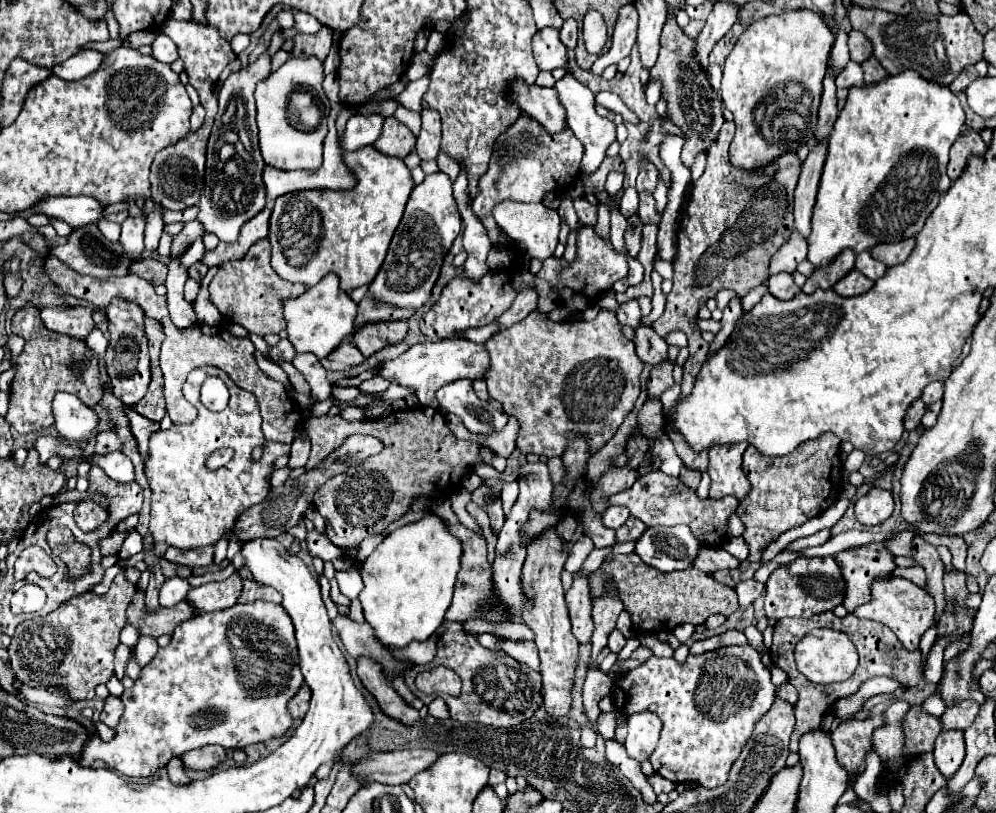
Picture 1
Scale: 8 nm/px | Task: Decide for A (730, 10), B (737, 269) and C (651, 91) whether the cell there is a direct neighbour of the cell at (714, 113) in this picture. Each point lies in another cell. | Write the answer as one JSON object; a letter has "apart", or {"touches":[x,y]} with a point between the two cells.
{"A":{"touches":[697,59]},"B":{"touches":[717,136]},"C":{"touches":[660,82]}}

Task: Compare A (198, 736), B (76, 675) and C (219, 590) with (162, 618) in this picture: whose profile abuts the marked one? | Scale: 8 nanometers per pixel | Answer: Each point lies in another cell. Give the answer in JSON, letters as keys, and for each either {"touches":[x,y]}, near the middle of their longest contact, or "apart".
{"A":{"touches":[181,622]},"B":{"touches":[127,607]},"C":{"touches":[190,606]}}

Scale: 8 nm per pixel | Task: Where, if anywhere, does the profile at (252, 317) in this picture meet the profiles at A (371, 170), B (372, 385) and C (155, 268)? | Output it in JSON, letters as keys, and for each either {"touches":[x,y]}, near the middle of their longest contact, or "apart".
{"A":{"touches":[277,272]},"B":"apart","C":"apart"}

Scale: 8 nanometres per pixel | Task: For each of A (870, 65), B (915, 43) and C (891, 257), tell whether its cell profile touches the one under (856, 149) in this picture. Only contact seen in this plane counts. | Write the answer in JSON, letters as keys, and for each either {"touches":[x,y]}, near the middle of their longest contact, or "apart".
{"A":{"touches":[877,82]},"B":{"touches":[920,76]},"C":{"touches":[892,242]}}

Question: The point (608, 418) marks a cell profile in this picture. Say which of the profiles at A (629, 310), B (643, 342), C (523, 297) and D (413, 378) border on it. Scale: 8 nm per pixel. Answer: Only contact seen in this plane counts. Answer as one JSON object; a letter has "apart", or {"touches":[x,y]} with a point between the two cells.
{"A":{"touches":[618,319]},"B":{"touches":[637,354]},"C":{"touches":[520,320]},"D":{"touches":[488,358]}}

